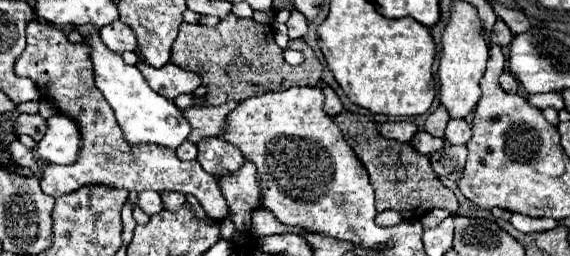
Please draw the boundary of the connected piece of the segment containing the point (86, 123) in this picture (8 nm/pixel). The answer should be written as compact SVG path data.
M38 20L30 22L26 28L26 36L28 36L28 44L22 52L22 56L18 58L18 66L16 66L16 74L18 76L26 76L32 78L40 92L44 94L44 98L50 98L56 106L58 112L68 114L70 118L74 118L80 126L82 132L82 152L78 162L70 164L70 166L44 166L42 174L40 174L40 184L44 194L50 194L54 198L74 192L80 186L88 186L88 184L104 184L108 188L126 188L126 190L178 190L182 194L192 194L200 200L200 204L204 206L204 210L216 218L222 220L228 214L228 204L224 202L224 194L220 194L220 186L216 182L216 178L212 178L208 172L202 170L202 166L194 160L194 162L184 162L180 158L176 158L176 152L172 148L166 146L158 146L158 144L128 144L122 136L122 130L114 118L114 112L110 108L110 104L104 100L102 92L96 88L94 84L94 70L92 70L92 60L90 60L90 48L80 42L80 44L72 44L68 42L66 34L62 30L58 30L54 24L42 24Z

